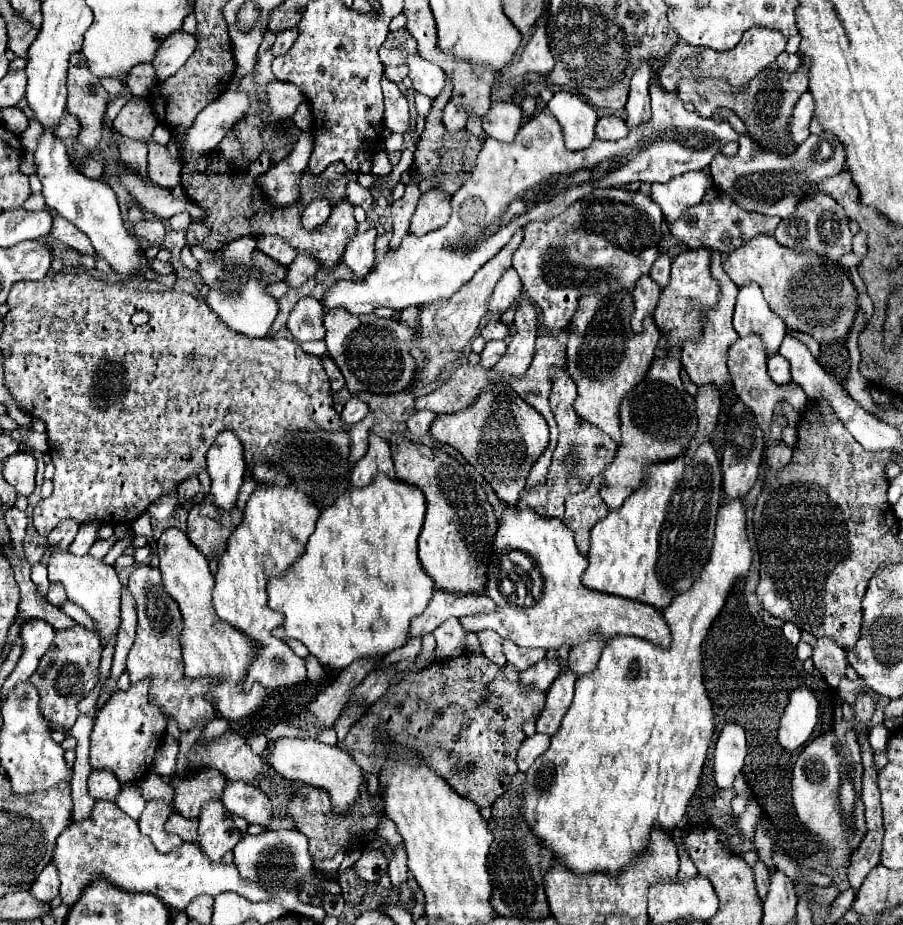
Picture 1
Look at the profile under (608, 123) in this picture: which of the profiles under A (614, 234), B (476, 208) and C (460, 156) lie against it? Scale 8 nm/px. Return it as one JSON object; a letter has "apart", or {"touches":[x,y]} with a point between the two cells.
{"A":"apart","B":{"touches":[613,140]},"C":"apart"}

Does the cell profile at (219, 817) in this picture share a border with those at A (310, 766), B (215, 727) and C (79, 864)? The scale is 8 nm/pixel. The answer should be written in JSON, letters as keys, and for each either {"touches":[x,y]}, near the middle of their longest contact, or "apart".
{"A":"apart","B":"apart","C":{"touches":[206,854]}}

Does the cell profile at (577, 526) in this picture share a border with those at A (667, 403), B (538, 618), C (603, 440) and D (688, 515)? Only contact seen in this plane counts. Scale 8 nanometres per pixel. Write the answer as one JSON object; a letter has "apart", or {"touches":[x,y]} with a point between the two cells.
{"A":{"touches":[600,496]},"B":{"touches":[573,537]},"C":{"touches":[575,493]},"D":{"touches":[590,530]}}

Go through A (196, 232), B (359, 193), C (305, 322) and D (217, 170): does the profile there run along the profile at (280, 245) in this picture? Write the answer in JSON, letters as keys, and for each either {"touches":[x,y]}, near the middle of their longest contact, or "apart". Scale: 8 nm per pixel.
{"A":"apart","B":"apart","C":"apart","D":{"touches":[283,238]}}

